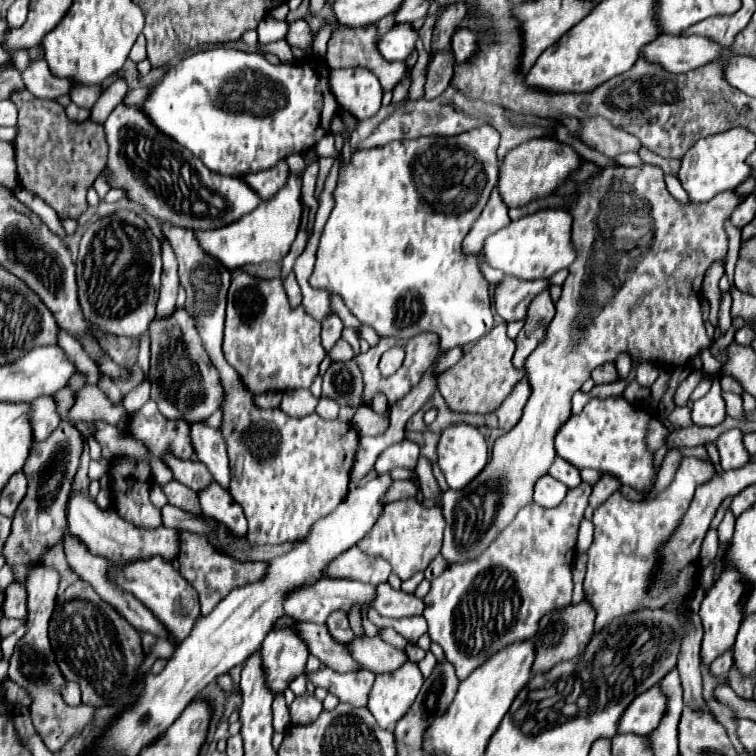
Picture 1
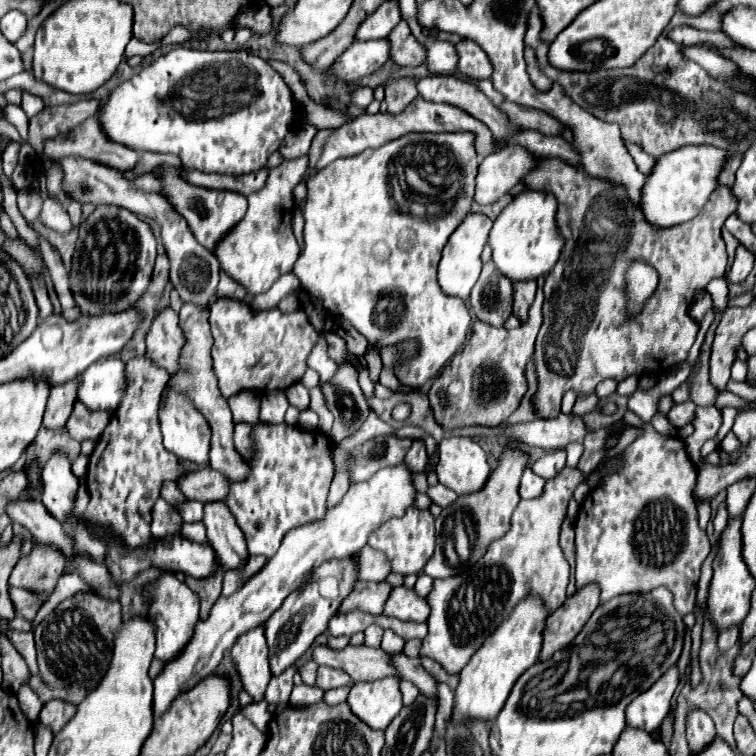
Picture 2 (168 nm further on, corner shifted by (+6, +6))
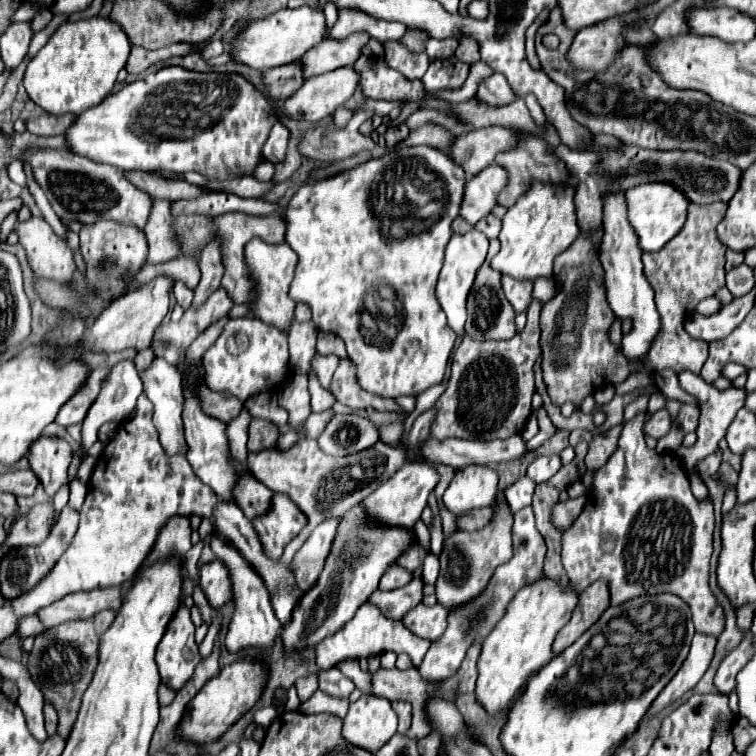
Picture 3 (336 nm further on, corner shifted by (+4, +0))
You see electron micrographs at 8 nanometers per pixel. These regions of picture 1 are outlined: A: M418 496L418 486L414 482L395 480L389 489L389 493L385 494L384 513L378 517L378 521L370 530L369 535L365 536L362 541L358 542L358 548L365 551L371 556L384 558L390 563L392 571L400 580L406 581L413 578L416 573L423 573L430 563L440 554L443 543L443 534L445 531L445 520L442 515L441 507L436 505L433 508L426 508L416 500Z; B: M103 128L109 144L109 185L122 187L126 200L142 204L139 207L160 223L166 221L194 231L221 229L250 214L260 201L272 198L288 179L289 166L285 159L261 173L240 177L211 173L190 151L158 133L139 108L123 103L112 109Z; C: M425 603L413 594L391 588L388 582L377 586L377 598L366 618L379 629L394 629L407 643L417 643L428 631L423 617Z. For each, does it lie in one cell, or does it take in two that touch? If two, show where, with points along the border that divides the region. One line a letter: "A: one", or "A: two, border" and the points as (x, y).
A: two, border (415, 497), (399, 499), (384, 503)
B: two, border (239, 178), (251, 189), (261, 200)
C: two, border (372, 609), (375, 609), (383, 616), (396, 618), (422, 615)

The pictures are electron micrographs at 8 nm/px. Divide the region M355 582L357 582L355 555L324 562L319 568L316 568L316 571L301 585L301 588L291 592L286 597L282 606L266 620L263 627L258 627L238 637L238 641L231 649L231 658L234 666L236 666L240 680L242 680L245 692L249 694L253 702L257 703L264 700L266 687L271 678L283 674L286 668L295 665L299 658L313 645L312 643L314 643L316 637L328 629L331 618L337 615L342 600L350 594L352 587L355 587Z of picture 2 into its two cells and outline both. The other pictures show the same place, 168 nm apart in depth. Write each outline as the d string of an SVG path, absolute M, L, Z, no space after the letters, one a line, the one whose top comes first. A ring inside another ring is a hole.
M355 555L343 559L333 559L321 564L301 588L291 592L284 603L266 622L265 637L269 651L269 666L273 676L278 676L286 668L295 665L313 645L317 636L328 629L329 622L337 615L338 608L350 594L357 582Z
M258 627L238 637L231 655L245 692L253 702L264 700L266 687L273 678L265 628Z

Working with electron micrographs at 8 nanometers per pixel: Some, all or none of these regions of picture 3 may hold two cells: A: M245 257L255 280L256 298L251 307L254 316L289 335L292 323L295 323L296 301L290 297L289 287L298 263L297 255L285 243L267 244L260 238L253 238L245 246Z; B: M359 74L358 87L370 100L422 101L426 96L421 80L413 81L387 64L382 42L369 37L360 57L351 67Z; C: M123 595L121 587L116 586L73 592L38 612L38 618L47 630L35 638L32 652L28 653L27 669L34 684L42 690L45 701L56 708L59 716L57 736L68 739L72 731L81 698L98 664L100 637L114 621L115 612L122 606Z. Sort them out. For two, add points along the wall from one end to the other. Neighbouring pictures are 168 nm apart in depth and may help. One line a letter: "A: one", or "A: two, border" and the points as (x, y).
A: one
B: one
C: two, border (114, 613), (109, 609), (103, 609), (90, 617), (63, 621), (47, 629)

